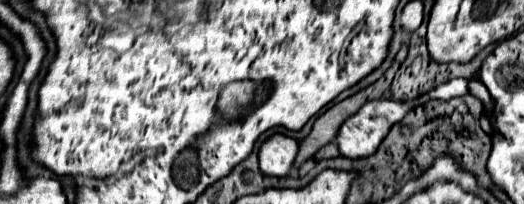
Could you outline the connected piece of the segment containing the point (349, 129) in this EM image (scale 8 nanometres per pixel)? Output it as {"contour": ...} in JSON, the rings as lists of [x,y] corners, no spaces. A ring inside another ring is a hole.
{"contour":[[[370,100],[354,116],[350,116],[336,136],[340,154],[346,158],[364,158],[374,154],[382,138],[388,134],[392,122],[400,122],[406,112],[412,108],[412,102],[396,100]]]}

